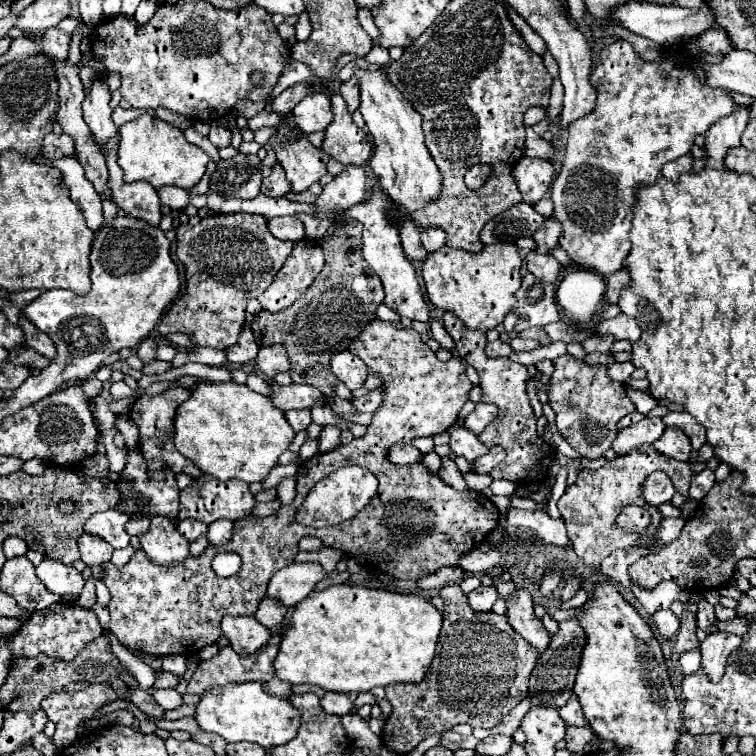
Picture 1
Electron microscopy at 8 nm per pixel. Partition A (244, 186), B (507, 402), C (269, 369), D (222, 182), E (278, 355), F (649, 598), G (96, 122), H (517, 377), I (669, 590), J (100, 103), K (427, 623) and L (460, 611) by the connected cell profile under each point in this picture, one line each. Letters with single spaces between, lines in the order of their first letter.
A D
B H
C E
F I
G J
K
L

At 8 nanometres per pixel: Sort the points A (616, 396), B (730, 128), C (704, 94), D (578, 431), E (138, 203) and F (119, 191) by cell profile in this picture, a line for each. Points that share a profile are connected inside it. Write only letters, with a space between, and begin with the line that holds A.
A D
B
C
E F

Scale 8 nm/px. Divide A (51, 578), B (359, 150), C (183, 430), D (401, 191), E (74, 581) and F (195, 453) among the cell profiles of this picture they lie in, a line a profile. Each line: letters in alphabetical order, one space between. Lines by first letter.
A E
B
C F
D

